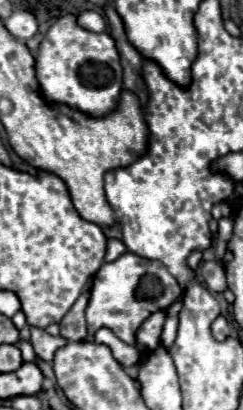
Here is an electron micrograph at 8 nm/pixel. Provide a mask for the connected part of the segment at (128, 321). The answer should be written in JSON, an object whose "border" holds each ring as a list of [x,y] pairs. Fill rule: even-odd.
{"border":[[[124,253],[120,255],[116,261],[112,263],[104,263],[94,279],[92,279],[92,287],[90,287],[90,299],[86,305],[86,323],[88,323],[88,333],[94,335],[100,327],[108,327],[112,329],[124,343],[134,345],[136,343],[136,331],[138,327],[156,311],[168,311],[168,307],[180,297],[180,285],[178,281],[170,275],[170,271],[160,263],[160,261],[150,261],[144,259],[136,253]],[[142,275],[158,275],[160,283],[164,285],[164,293],[158,299],[136,299],[134,289],[138,287],[138,281]]]}

